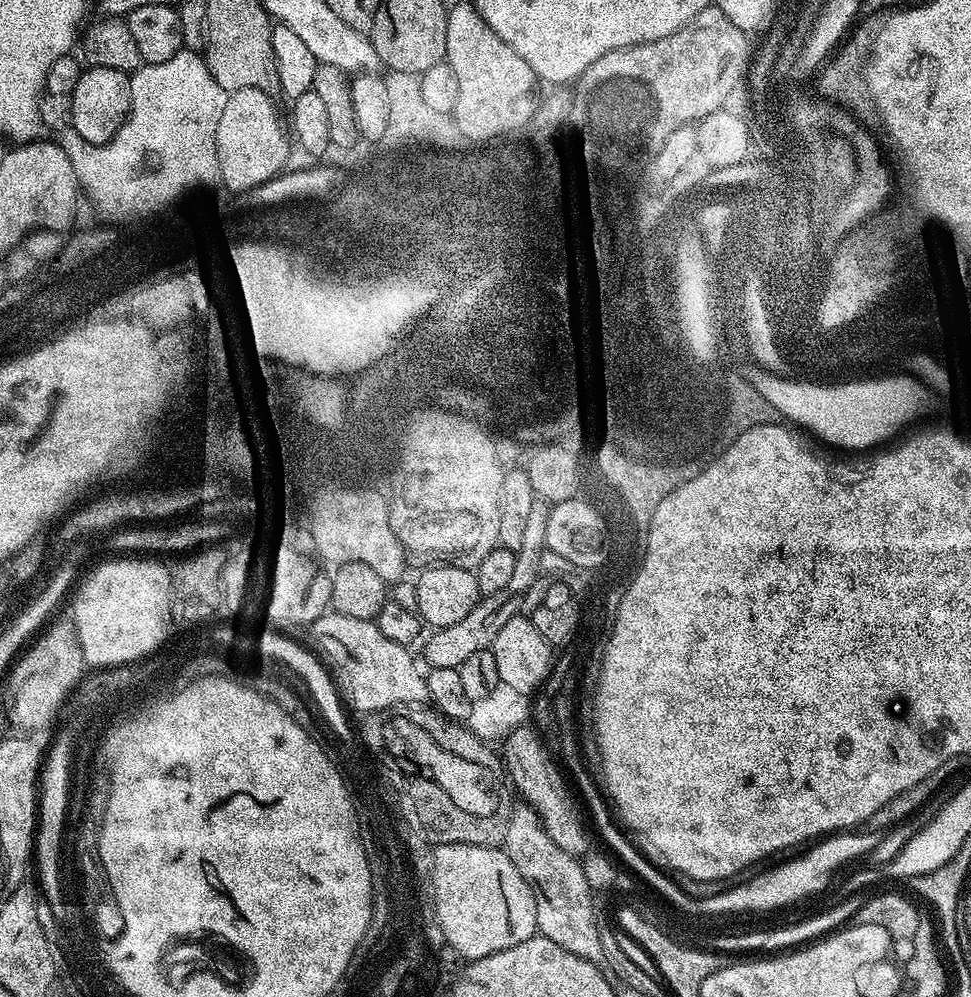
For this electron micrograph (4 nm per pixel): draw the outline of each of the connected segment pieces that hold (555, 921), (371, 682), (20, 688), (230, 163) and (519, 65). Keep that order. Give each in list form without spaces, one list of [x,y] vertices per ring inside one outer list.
[[[532,806],[513,807],[512,825],[508,828],[503,851],[532,888],[536,899],[536,927],[539,935],[558,942],[562,950],[570,950],[583,960],[599,961],[604,952],[600,928],[596,925],[596,908],[592,905],[594,893],[586,882],[583,863],[564,851],[550,838]]]
[[[329,610],[310,625],[311,632],[312,640],[316,643],[315,651],[331,672],[343,703],[349,709],[357,708],[360,714],[387,713],[388,708],[396,708],[399,704],[404,704],[403,706],[423,705],[428,700],[428,691],[424,681],[425,673],[422,668],[420,672],[415,658],[411,656],[413,653],[407,648],[398,646],[398,642],[390,642],[390,638],[385,638],[382,630],[378,630],[378,626],[373,621],[350,618],[341,612]]]
[[[49,623],[19,653],[18,659],[11,665],[12,681],[8,688],[12,691],[12,720],[20,728],[44,728],[56,715],[61,715],[68,700],[71,688],[84,676],[86,657],[78,642],[76,626]]]
[[[240,87],[229,93],[218,128],[215,148],[218,154],[220,180],[234,194],[258,187],[281,173],[288,156],[288,142],[280,128],[269,93],[253,87]]]
[[[475,3],[451,5],[448,8],[446,22],[446,63],[454,70],[454,79],[458,82],[458,103],[454,109],[454,118],[458,121],[459,129],[467,132],[468,136],[486,137],[497,132],[518,131],[532,119],[538,103],[538,77],[522,58],[490,26],[475,6]]]

